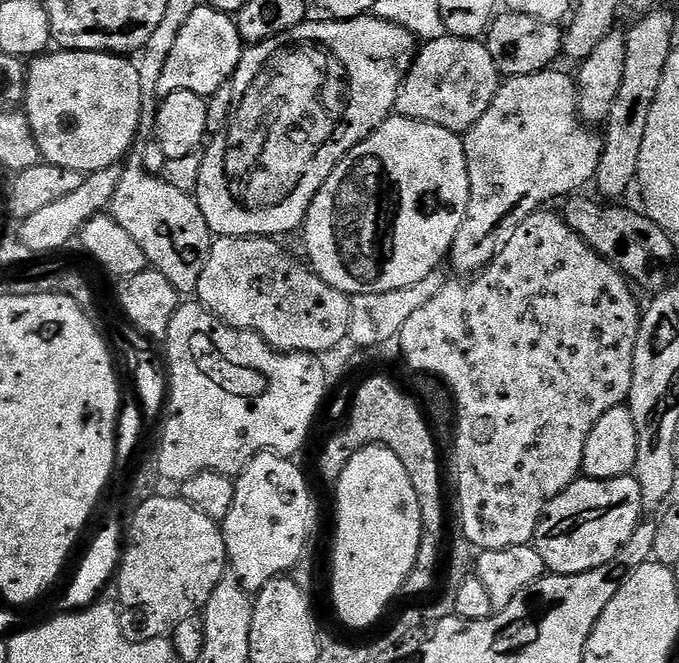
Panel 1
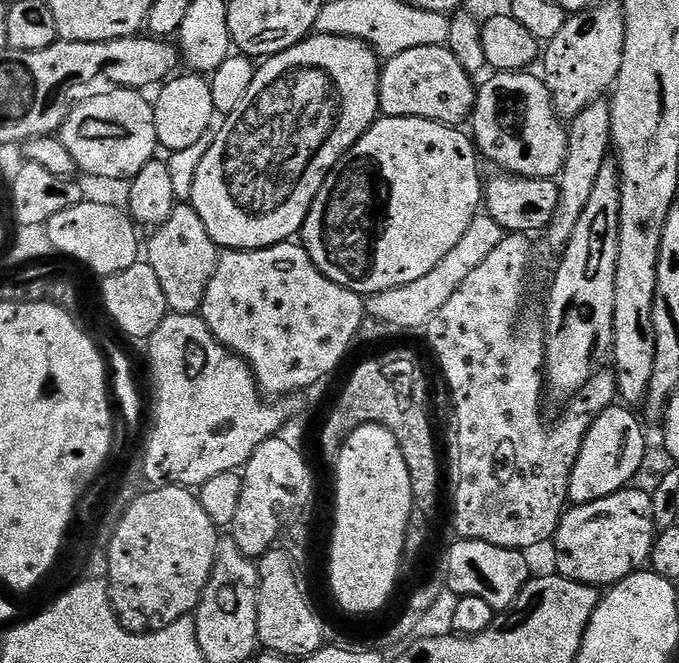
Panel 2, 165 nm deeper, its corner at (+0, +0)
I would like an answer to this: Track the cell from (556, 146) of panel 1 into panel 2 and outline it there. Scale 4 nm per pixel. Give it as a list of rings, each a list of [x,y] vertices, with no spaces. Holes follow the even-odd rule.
[[[531,71],[498,72],[479,85],[470,132],[479,155],[514,176],[559,177],[568,153],[568,130],[552,104],[552,91]]]

